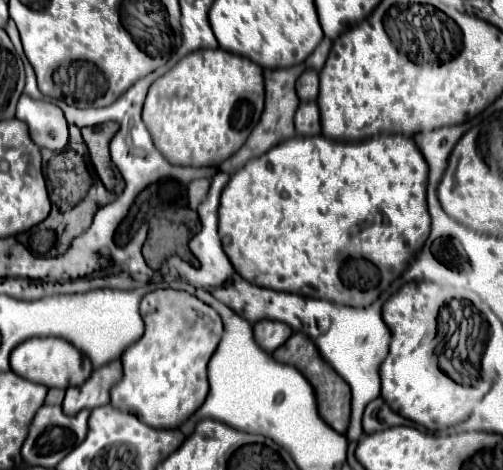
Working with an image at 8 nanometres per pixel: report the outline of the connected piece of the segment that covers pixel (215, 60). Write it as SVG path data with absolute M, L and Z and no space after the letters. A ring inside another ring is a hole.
M224 49L194 51L176 63L166 75L158 77L144 103L142 119L152 135L156 149L172 163L182 167L218 167L230 155L234 155L250 131L256 127L260 113L264 109L264 81L260 65L254 65L250 59L228 53Z

